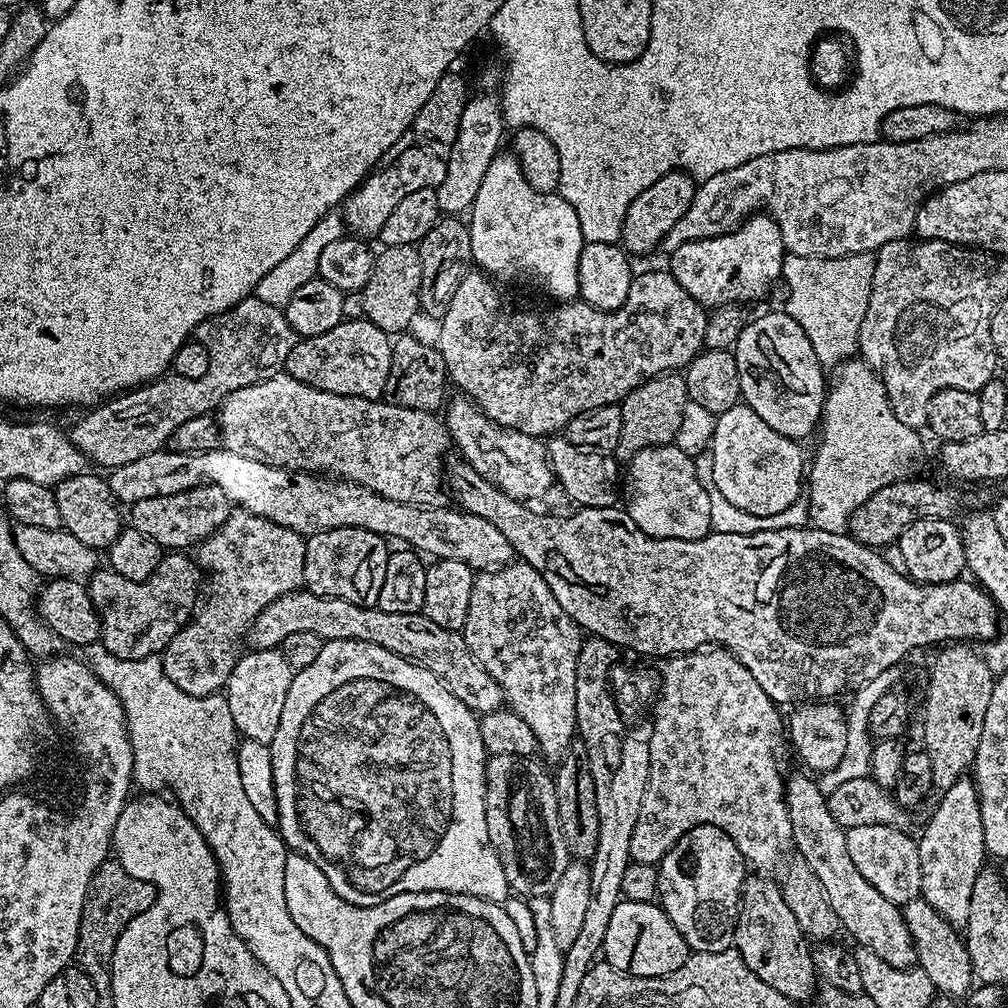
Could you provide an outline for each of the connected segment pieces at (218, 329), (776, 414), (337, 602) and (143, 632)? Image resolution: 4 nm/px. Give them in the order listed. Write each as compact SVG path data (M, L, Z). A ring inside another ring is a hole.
M254 294L238 302L230 310L199 324L194 336L206 346L210 360L224 360L224 364L228 364L228 360L240 360L240 384L245 386L248 386L248 380L254 380L256 383L266 382L266 378L274 378L279 372L283 372L286 358L298 339L290 322L286 322L283 307L270 306L270 302L262 302Z
M778 310L768 312L757 320L749 319L736 340L734 355L738 362L738 382L743 403L754 410L754 414L758 414L762 422L766 422L773 430L778 430L778 434L797 442L804 442L811 432L813 435L817 431L824 415L826 370L819 364L806 330L794 318L784 310Z
M297 590L270 602L270 606L266 606L266 610L262 610L262 614L258 614L258 618L254 618L254 622L246 633L246 644L252 650L279 648L280 643L289 634L295 634L297 630L301 634L310 630L310 634L318 634L318 638L322 638L325 642L330 640L374 642L374 646L382 646L386 650L412 661L413 664L420 664L426 670L430 670L430 674L434 674L434 678L441 680L446 686L446 690L450 690L450 694L454 694L454 698L458 698L458 702L462 702L474 713L483 714L505 707L506 701L502 694L502 686L498 686L498 682L494 682L494 678L490 678L490 674L486 674L484 667L472 657L463 635L460 632L442 630L442 626L430 622L430 618L426 618L423 611L414 614L390 614L381 608L363 608L354 602L346 602L342 598L316 596L307 590Z
M180 550L165 554L154 574L142 582L130 582L130 578L122 578L122 574L111 570L94 573L87 586L100 619L103 651L127 660L145 660L148 656L163 653L174 634L192 619L202 596L200 576L199 563Z

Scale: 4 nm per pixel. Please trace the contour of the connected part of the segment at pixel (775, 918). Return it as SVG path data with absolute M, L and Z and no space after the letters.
M745 875L744 885L740 891L740 905L736 915L732 943L742 958L742 962L746 962L746 966L750 966L750 970L754 970L754 974L758 974L758 978L762 978L762 982L766 982L766 986L774 986L774 990L778 990L778 994L797 1002L808 1000L811 996L813 999L818 988L818 975L812 961L813 949L810 947L810 941L799 926L798 919L794 918L793 911L786 906L779 883L767 880L764 876L767 875Z

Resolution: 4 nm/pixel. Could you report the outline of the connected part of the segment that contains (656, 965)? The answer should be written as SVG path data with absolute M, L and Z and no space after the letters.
M621 899L614 907L602 949L603 959L610 966L632 976L665 976L686 962L688 943L678 934L674 922L656 902L634 902Z

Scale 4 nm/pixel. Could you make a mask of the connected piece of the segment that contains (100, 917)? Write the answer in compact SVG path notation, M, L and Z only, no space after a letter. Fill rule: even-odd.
M115 859L105 860L104 865L92 875L82 906L74 960L90 976L91 982L94 982L100 1001L108 1002L112 998L112 955L122 930L135 916L150 910L155 897L156 887L150 882L126 874L124 867Z

